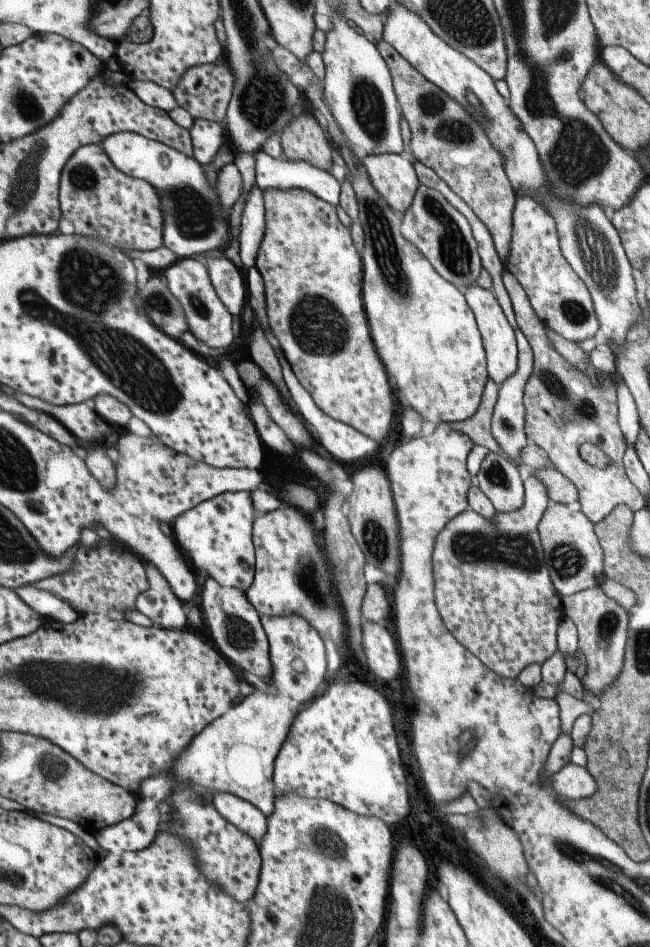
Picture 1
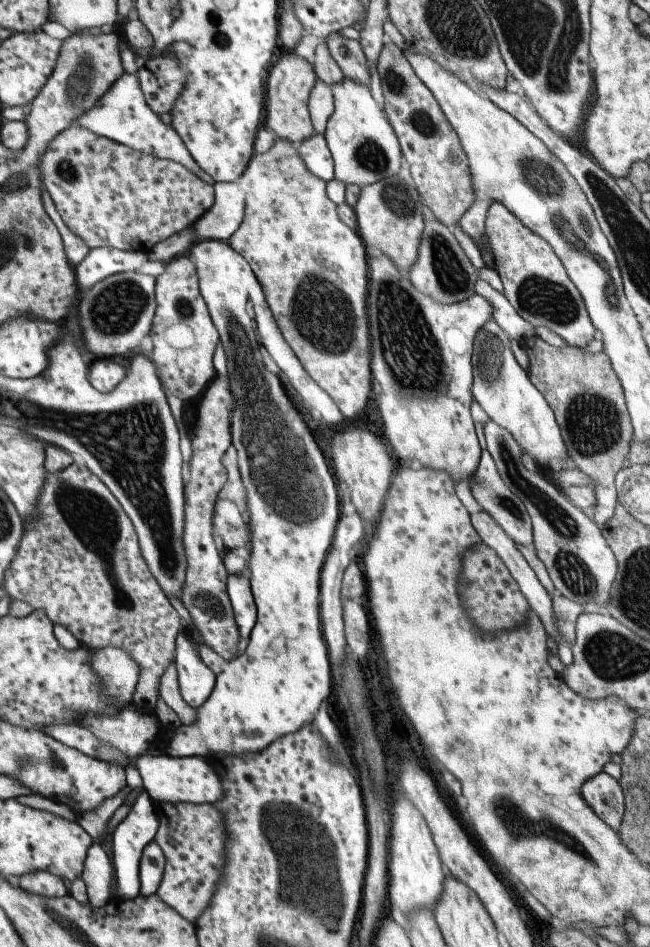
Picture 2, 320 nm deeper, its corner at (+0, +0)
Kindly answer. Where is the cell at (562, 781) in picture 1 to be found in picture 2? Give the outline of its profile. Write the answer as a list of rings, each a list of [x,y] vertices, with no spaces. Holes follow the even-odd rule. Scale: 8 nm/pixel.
[[[601,771],[581,785],[580,793],[591,810],[618,834],[625,817],[624,796],[618,781]]]

